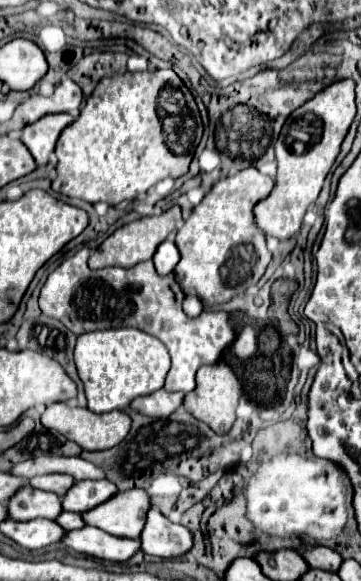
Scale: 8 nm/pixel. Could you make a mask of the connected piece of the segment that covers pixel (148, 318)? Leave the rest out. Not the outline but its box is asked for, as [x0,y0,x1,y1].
[40,248,236,392]

